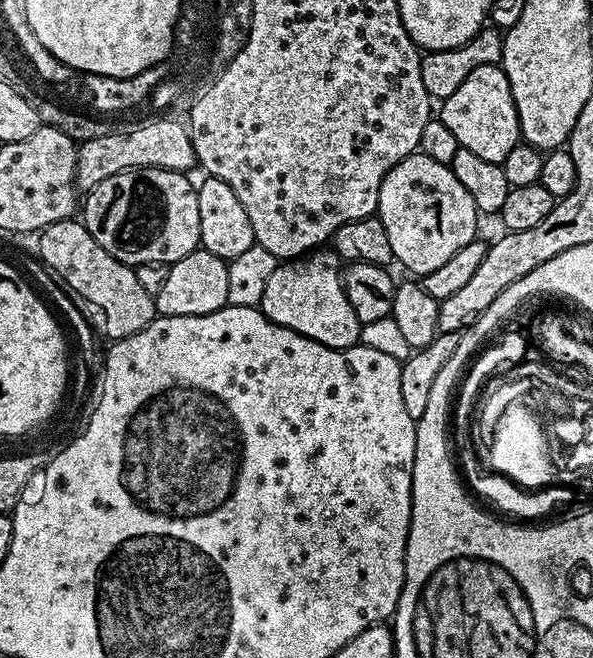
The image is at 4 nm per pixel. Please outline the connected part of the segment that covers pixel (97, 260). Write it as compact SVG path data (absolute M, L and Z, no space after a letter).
M69 218L54 222L42 229L38 239L38 256L44 267L53 273L63 273L71 284L80 289L83 296L91 297L97 304L103 305L106 318L102 321L102 328L112 335L113 341L142 330L157 315L153 293L144 289L143 282L136 277L137 269L102 250L102 246L94 242L90 230L86 230L79 219Z

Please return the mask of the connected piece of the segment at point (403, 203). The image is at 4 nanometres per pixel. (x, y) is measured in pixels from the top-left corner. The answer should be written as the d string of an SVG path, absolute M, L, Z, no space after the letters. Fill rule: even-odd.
M423 154L407 156L390 169L382 182L376 210L382 226L386 226L395 263L416 278L438 270L478 236L478 213L474 198L466 194L466 186L458 182L449 165Z

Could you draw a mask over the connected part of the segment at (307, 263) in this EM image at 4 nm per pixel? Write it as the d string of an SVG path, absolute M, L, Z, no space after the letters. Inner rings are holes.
M316 250L307 256L277 263L258 307L266 319L322 346L351 348L360 339L361 324L346 298L342 261L340 255L331 250Z

